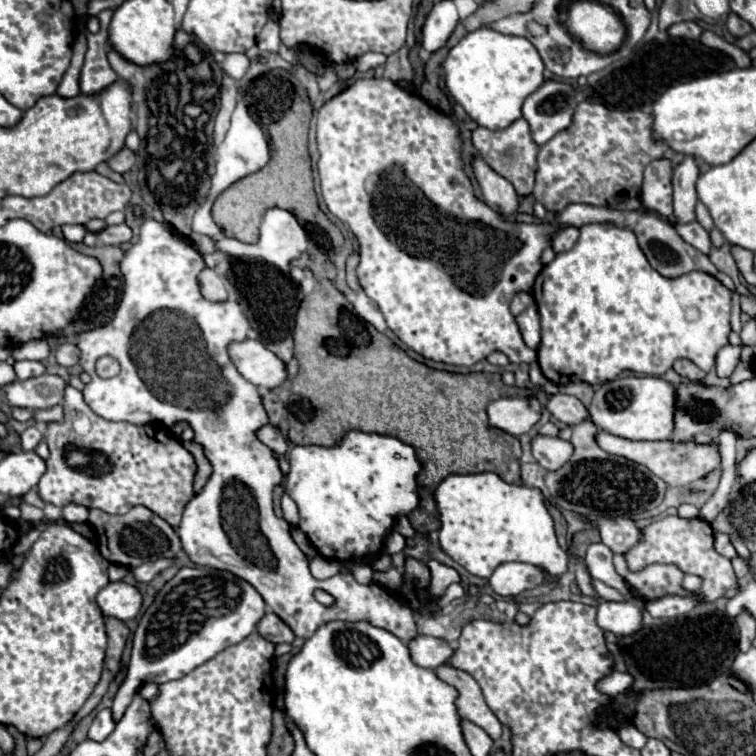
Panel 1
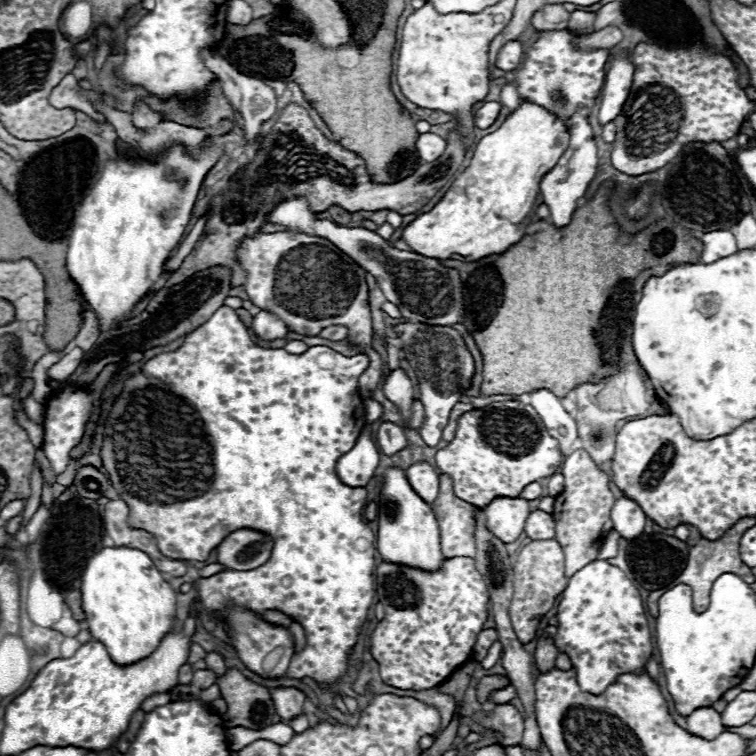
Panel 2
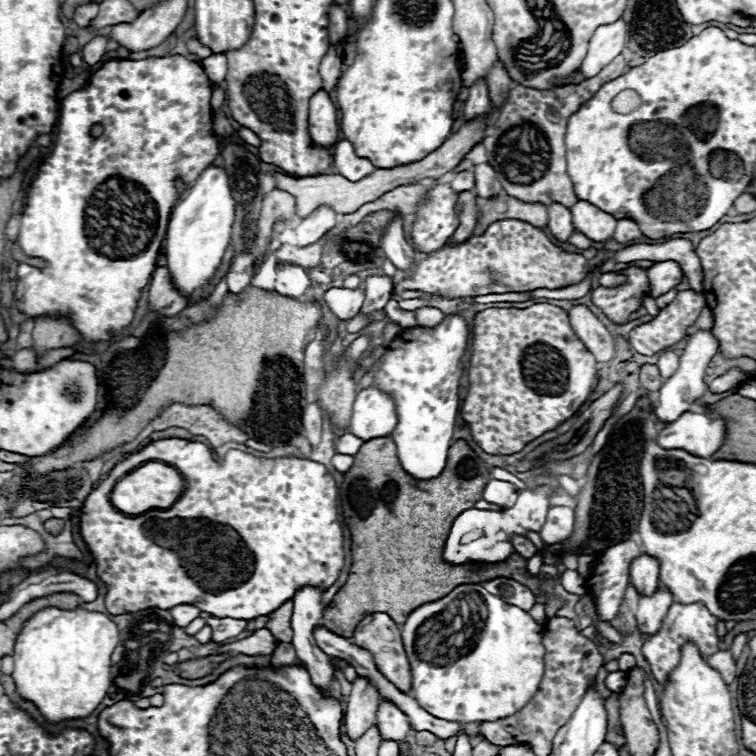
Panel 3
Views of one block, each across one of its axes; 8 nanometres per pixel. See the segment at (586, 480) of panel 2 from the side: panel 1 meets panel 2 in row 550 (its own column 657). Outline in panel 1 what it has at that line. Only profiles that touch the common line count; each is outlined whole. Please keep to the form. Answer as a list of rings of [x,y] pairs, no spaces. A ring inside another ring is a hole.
[[[616,554],[614,568],[630,586],[634,586],[638,590],[638,594],[644,600],[656,600],[656,598],[662,598],[668,594],[680,594],[680,596],[692,594],[680,586],[684,572],[676,570],[676,566],[652,564],[652,566],[646,566],[642,572],[630,572],[624,562],[624,556]]]

